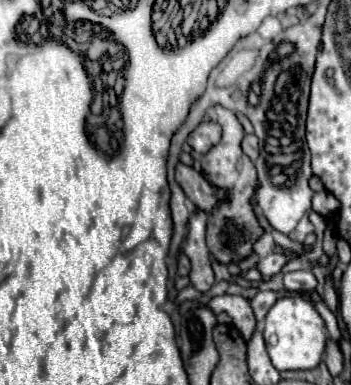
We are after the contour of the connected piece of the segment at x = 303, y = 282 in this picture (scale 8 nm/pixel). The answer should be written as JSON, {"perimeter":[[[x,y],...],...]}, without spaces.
{"perimeter":[[[296,270],[284,274],[284,288],[288,290],[314,290],[316,286],[318,282],[310,270]]]}

